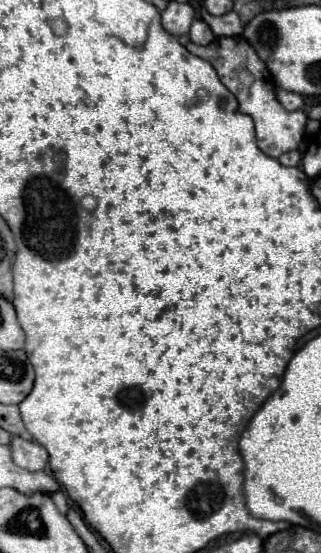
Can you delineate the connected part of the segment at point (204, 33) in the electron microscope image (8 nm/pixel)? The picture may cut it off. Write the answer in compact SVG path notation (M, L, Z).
M196 19L190 27L190 41L196 45L208 45L214 41L214 33L202 19Z

